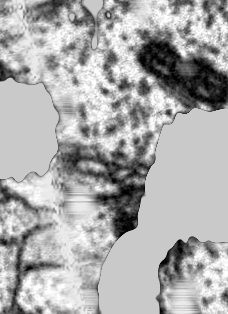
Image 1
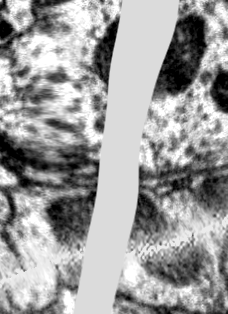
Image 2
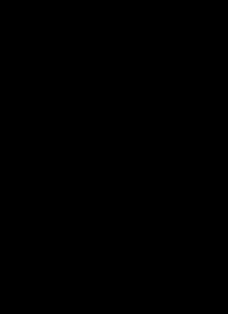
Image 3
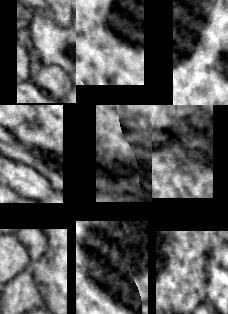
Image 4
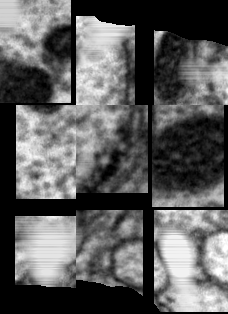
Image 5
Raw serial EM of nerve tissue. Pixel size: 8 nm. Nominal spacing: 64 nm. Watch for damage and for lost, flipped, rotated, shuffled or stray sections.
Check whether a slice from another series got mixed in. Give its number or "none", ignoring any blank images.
none

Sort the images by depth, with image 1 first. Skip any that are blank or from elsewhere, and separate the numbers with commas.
1, 5, 2, 4

